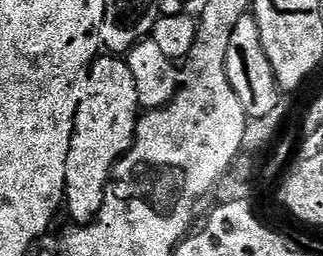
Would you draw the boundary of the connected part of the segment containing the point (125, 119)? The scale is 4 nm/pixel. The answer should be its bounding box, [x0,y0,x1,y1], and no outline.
[65,55,141,225]

